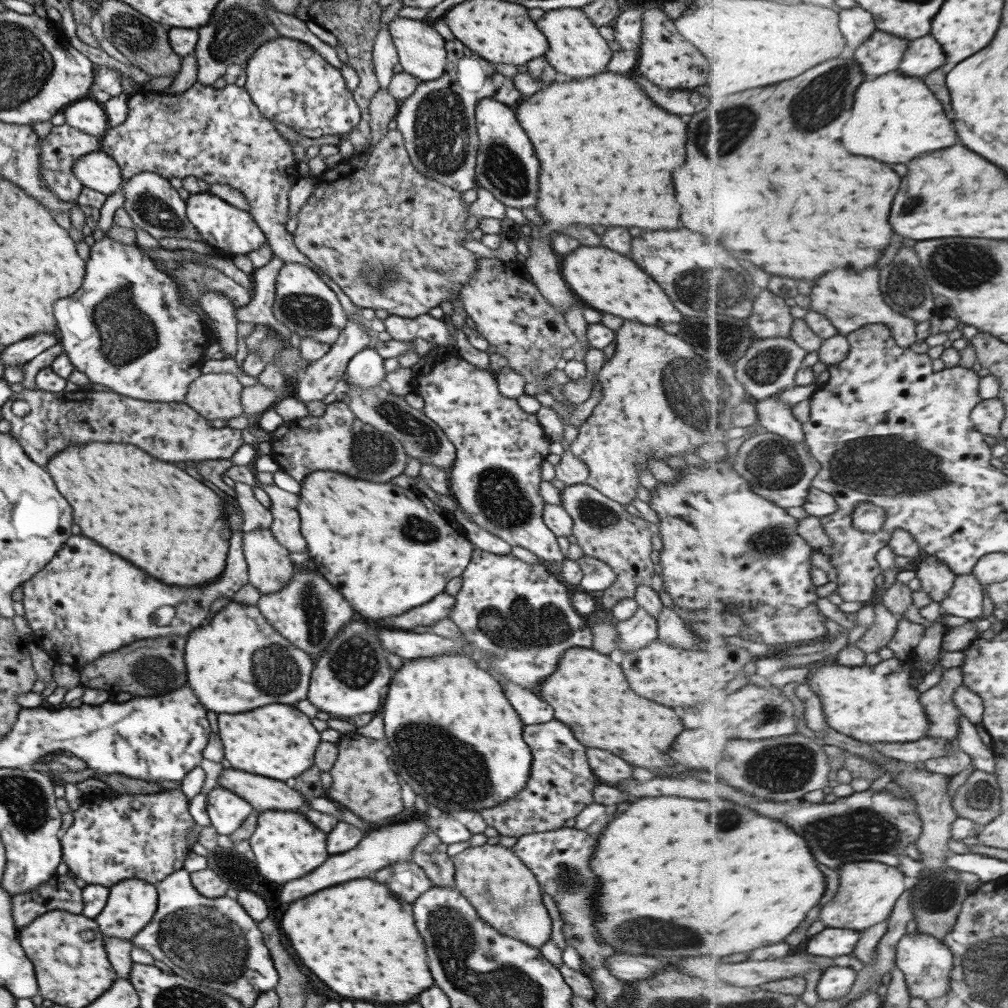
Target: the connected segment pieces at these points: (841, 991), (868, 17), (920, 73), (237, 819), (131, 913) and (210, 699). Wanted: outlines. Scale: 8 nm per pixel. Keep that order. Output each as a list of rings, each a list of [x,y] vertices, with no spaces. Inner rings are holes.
[[[833,966],[822,974],[819,986],[820,1000],[841,1000],[852,990],[858,973],[846,966]]]
[[[856,4],[851,8],[840,9],[840,29],[848,48],[854,53],[878,28],[874,14]]]
[[[929,34],[911,41],[899,72],[923,79],[925,75],[945,66],[947,62],[947,55],[943,52],[943,48],[935,42],[935,37]]]
[[[219,785],[206,794],[205,802],[210,825],[223,836],[236,831],[252,810],[249,803]]]
[[[125,879],[120,880],[108,887],[108,895],[105,906],[97,914],[95,922],[99,924],[101,934],[113,936],[121,940],[130,940],[130,938],[141,930],[149,922],[156,909],[156,887],[144,880]]]
[[[229,600],[207,622],[186,635],[186,684],[211,712],[237,714],[265,704],[295,704],[305,698],[314,658],[295,648],[263,618],[255,605]]]

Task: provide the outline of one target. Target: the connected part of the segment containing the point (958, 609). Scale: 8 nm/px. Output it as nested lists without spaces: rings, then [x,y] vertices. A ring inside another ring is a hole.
[[[973,573],[958,574],[949,596],[940,604],[946,614],[969,621],[984,617],[981,581]]]

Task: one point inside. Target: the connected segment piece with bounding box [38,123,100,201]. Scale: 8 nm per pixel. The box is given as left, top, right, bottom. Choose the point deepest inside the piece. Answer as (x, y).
(62, 146)

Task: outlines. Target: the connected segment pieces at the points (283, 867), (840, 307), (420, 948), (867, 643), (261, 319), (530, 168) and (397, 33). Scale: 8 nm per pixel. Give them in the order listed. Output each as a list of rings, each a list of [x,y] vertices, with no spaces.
[[[261,812],[248,840],[251,852],[255,854],[259,874],[277,884],[311,872],[327,858],[325,834],[309,824],[299,812]]]
[[[877,266],[869,268],[869,272],[851,272],[845,268],[827,272],[825,276],[821,276],[821,280],[817,280],[815,290],[808,295],[812,311],[827,316],[837,327],[838,334],[847,336],[865,325],[884,324],[893,331],[894,339],[899,346],[909,348],[917,342],[918,322],[896,312],[890,304],[887,304],[879,284]]]
[[[349,880],[331,888],[323,888],[311,896],[295,900],[281,916],[281,930],[307,966],[333,992],[371,1002],[407,1002],[419,992],[433,986],[425,964],[425,946],[411,918],[411,906],[403,904],[383,884],[373,880]]]
[[[883,603],[875,605],[873,609],[875,618],[872,625],[853,644],[865,652],[877,652],[879,648],[887,647],[898,629],[898,622],[900,621],[900,617],[893,614]]]
[[[272,255],[271,259],[258,269],[254,269],[251,275],[254,295],[250,301],[235,311],[237,323],[253,323],[269,326],[284,342],[290,338],[290,330],[275,321],[271,307],[275,298],[274,286],[278,270],[284,265],[284,261]]]
[[[481,99],[474,108],[474,118],[479,141],[475,166],[476,185],[491,192],[505,206],[519,210],[535,206],[539,162],[511,109],[496,100]]]
[[[396,16],[388,24],[393,47],[396,50],[397,62],[403,68],[403,72],[417,78],[421,83],[436,80],[443,75],[447,64],[445,53],[445,40],[432,25],[423,20],[413,20]]]

